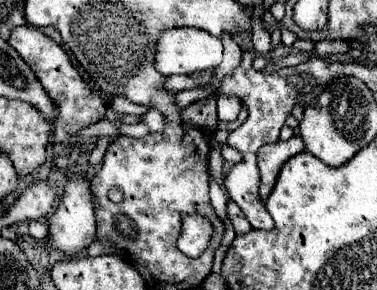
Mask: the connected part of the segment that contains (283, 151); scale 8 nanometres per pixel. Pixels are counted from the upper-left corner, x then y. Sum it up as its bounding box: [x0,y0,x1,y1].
[258,136,304,202]

